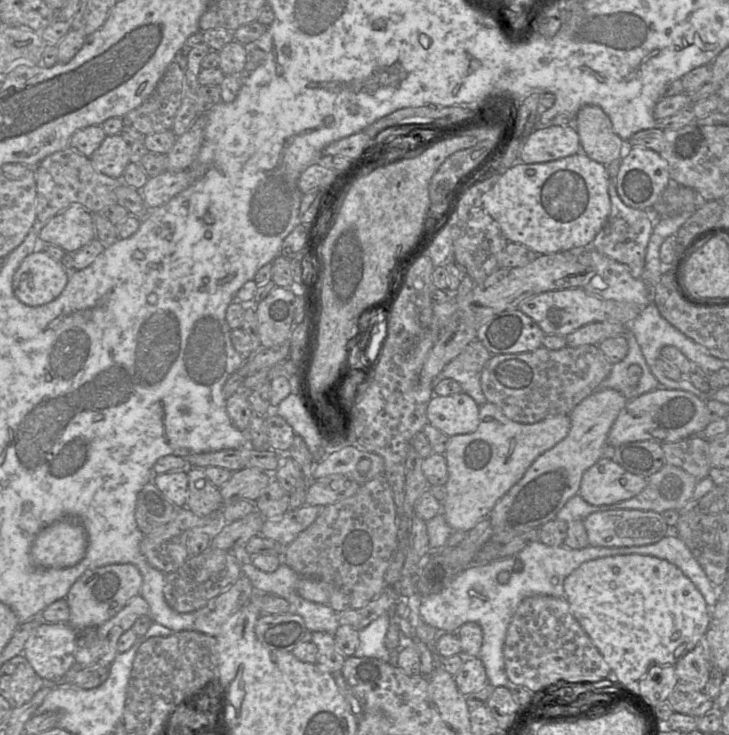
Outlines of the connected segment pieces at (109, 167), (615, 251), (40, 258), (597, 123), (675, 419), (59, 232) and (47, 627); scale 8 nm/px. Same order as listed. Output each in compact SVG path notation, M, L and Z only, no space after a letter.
M120 134L106 135L89 158L99 172L119 178L130 163L130 144Z
M616 176L609 179L608 193L611 202L610 214L590 247L602 255L626 265L633 277L642 278L646 248L655 219L649 210L632 208L621 200L616 189Z
M43 250L27 255L14 273L15 297L29 307L41 307L56 300L68 285L70 272Z
M584 105L577 112L574 123L579 135L581 151L604 165L621 159L626 142L614 131L608 115L596 105Z
M660 387L628 400L611 426L607 442L612 447L639 440L673 443L702 433L708 424L706 401L687 391Z
M71 204L46 222L38 232L41 244L54 244L75 252L95 239L92 212L81 204Z
M42 623L27 640L24 657L46 682L61 681L75 665L78 634L69 623Z

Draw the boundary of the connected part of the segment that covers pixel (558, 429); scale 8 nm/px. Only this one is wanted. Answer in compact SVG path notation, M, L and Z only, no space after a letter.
M492 403L480 406L479 426L473 433L449 437L444 457L448 467L448 480L444 485L446 499L442 515L456 531L467 532L480 520L488 518L495 504L524 476L527 469L541 454L554 447L569 433L571 421L568 414L547 417L536 423L519 423L506 417Z

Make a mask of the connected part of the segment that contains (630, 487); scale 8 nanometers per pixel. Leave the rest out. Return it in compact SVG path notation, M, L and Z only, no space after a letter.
M603 457L584 472L578 495L594 506L609 505L635 497L646 485L647 478L628 472L613 459Z

